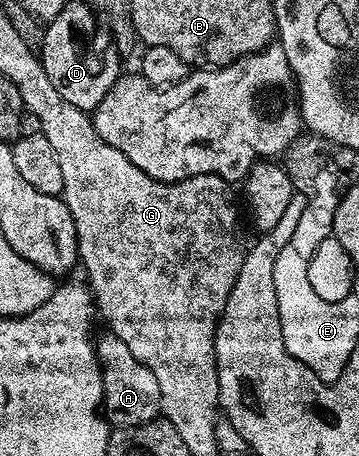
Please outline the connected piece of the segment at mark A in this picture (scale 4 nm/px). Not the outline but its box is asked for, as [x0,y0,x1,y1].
[95,331,161,428]

